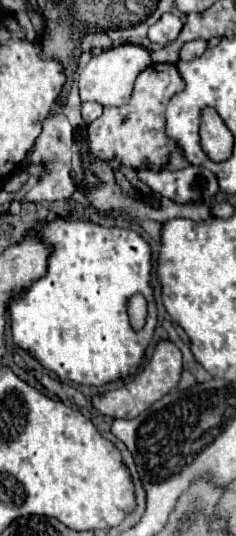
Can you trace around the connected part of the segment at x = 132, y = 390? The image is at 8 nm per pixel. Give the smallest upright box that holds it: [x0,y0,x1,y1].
[92,339,182,417]

